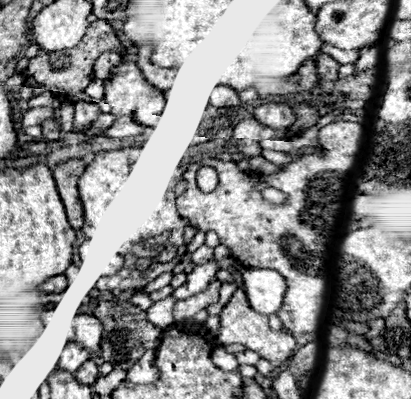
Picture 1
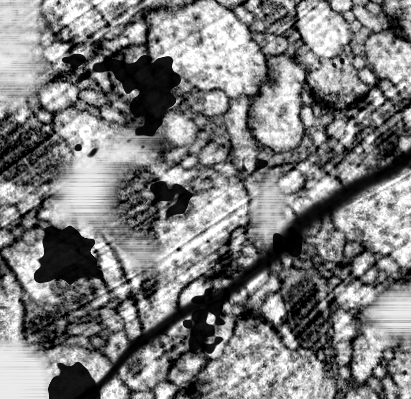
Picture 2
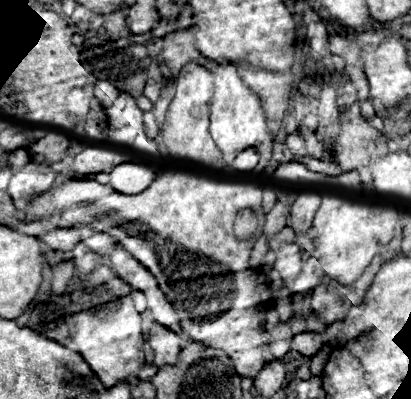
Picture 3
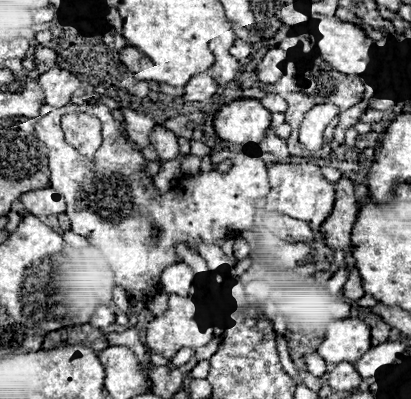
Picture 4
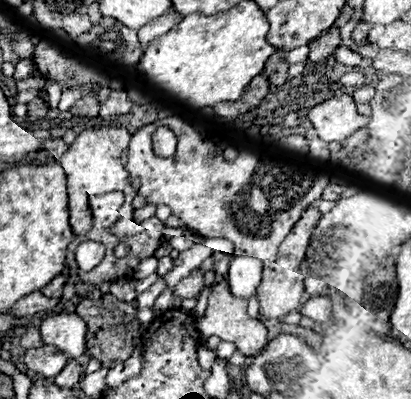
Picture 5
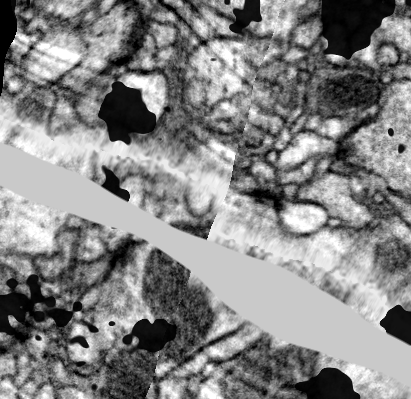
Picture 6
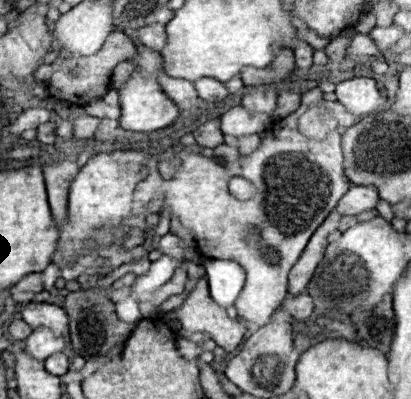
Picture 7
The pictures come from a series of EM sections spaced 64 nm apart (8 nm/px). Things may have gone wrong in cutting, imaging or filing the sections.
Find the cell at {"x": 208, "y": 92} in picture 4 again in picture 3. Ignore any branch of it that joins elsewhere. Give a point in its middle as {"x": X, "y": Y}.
{"x": 304, "y": 205}

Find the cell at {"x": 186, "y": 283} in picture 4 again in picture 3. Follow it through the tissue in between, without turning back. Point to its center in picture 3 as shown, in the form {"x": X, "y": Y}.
{"x": 129, "y": 179}

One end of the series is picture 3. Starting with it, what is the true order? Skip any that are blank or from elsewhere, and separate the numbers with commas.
3, 2, 6, 7, 1, 5, 4

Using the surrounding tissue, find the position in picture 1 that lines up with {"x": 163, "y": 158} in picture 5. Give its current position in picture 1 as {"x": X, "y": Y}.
{"x": 209, "y": 189}

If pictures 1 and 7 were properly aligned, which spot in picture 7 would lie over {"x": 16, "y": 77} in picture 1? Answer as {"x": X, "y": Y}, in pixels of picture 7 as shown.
{"x": 35, "y": 85}

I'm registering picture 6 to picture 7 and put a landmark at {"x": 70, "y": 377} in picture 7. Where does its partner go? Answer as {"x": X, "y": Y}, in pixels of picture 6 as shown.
{"x": 400, "y": 68}

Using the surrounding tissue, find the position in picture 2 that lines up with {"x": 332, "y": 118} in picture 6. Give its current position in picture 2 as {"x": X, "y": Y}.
{"x": 282, "y": 301}

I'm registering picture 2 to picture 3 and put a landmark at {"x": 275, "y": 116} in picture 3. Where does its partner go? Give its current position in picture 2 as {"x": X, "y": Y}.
{"x": 336, "y": 167}

